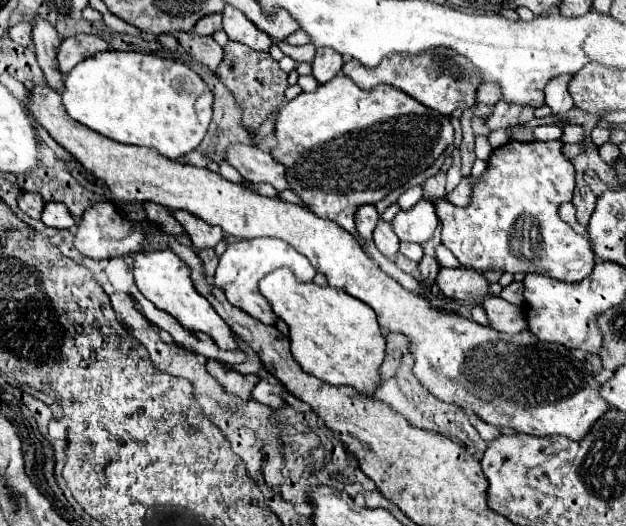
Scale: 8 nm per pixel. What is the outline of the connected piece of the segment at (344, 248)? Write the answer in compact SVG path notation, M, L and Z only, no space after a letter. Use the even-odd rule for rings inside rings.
M34 86L34 88L30 88L30 92L32 92L32 98L30 98L28 110L34 116L34 120L40 126L44 126L60 146L64 146L70 154L74 154L78 158L78 162L88 172L92 172L98 180L102 180L110 188L110 194L112 194L110 200L116 206L132 204L132 202L142 204L142 202L150 200L150 202L156 202L156 204L172 208L172 210L186 210L212 226L220 226L230 236L238 236L238 238L246 238L246 240L270 236L270 238L284 240L286 244L296 248L302 256L306 256L310 260L310 264L328 278L330 286L344 288L350 296L372 306L372 310L378 316L378 324L384 330L402 332L410 338L412 354L416 360L414 374L430 390L430 394L434 394L442 402L472 410L484 422L498 426L498 428L510 426L516 432L524 432L524 434L532 434L532 436L562 434L562 436L568 436L570 440L584 438L588 434L588 430L592 428L592 424L608 410L608 404L598 394L600 384L594 380L590 368L586 366L584 360L572 356L572 352L568 348L564 348L560 344L540 342L528 330L520 332L516 336L508 336L508 334L496 332L488 326L482 326L474 320L468 320L464 316L438 310L438 306L430 304L428 298L422 298L422 296L408 292L394 278L384 274L378 268L378 264L362 250L360 242L352 234L348 234L344 228L340 228L338 224L332 224L332 222L312 214L304 206L260 196L260 194L252 192L250 188L234 184L216 172L210 172L208 168L198 168L192 164L170 160L166 156L160 156L160 152L154 152L152 148L128 146L128 144L120 144L116 140L108 140L108 138L100 136L98 132L84 128L84 124L78 124L76 120L72 120L56 90L46 88L46 86ZM486 378L492 384L492 392L488 392L488 388L486 388Z

